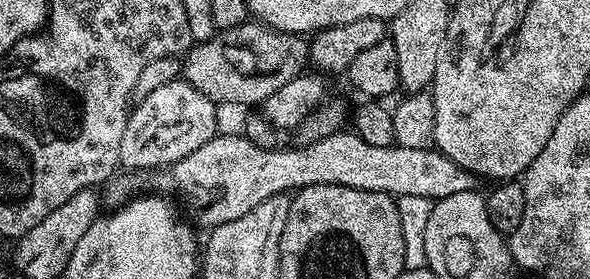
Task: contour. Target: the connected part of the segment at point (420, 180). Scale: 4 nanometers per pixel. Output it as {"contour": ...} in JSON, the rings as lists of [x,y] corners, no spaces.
{"contour":[[[351,130],[334,132],[311,144],[300,143],[299,148],[283,147],[262,148],[249,142],[241,134],[235,134],[235,136],[217,134],[209,142],[205,142],[205,146],[197,146],[197,150],[193,150],[193,154],[156,171],[154,173],[155,184],[160,188],[156,189],[163,194],[180,192],[187,199],[192,214],[204,224],[204,229],[210,230],[216,228],[218,224],[233,222],[233,218],[241,218],[241,214],[249,214],[249,210],[253,210],[253,206],[261,206],[261,202],[265,202],[265,198],[282,196],[292,190],[309,186],[325,186],[326,184],[349,186],[357,190],[386,192],[387,195],[396,198],[400,196],[429,198],[432,202],[441,198],[449,198],[449,194],[473,192],[477,188],[475,185],[477,178],[472,172],[457,166],[457,162],[453,162],[453,158],[449,158],[434,147],[409,150],[398,146],[369,146],[369,142],[365,142]]]}

